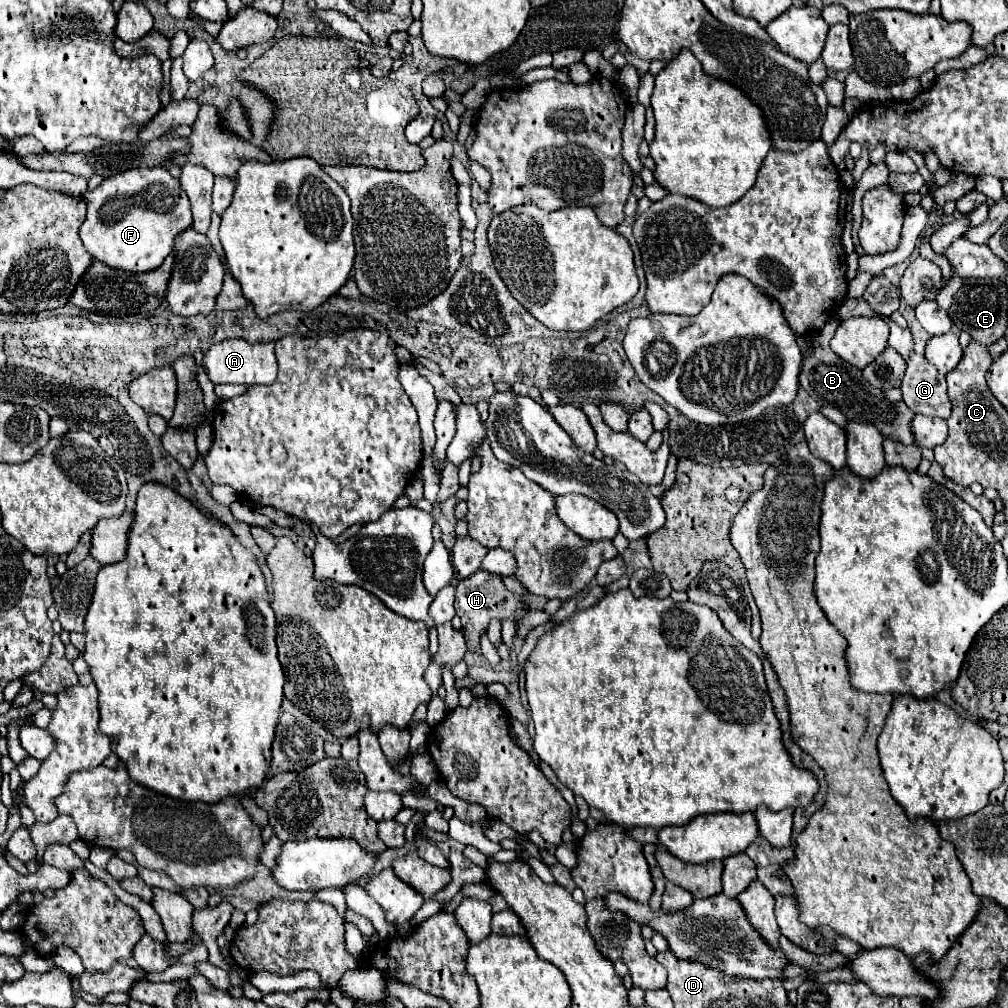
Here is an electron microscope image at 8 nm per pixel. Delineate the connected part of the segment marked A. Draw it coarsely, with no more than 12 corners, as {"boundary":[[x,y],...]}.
{"boundary":[[274,342],[212,346],[202,366],[212,384],[272,384]]}

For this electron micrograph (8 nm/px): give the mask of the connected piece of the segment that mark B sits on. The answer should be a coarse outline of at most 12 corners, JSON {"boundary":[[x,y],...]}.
{"boundary":[[828,322],[804,356],[800,386],[848,420],[914,444],[912,412],[836,356]]}

